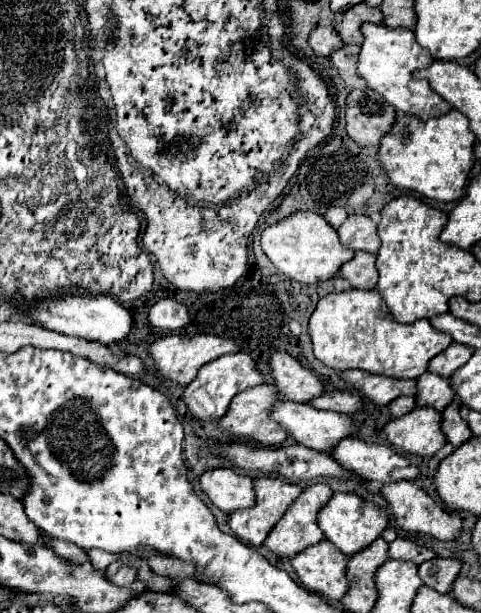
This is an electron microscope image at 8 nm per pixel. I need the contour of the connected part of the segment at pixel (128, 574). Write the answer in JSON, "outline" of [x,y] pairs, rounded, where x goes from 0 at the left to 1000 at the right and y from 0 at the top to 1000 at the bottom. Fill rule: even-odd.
{"outline":[[[235,917],[218,933],[239,956],[268,956],[285,943],[285,923],[260,917]]]}

